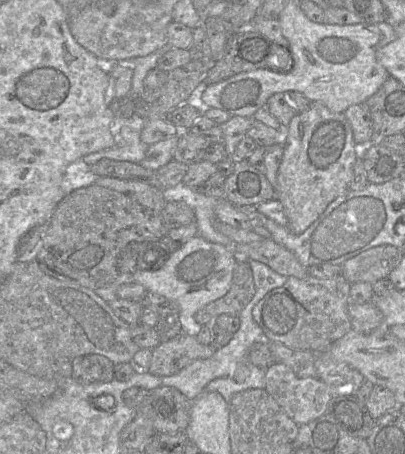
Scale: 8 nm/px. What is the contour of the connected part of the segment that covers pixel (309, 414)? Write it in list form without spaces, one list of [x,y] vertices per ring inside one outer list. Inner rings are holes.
[[[282,363],[266,369],[265,390],[298,425],[322,416],[332,398],[329,387],[319,378],[299,377]]]

